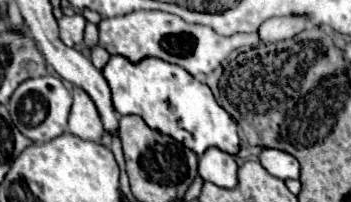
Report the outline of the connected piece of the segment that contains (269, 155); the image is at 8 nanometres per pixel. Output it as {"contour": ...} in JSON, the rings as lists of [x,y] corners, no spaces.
{"contour":[[[262,148],[258,160],[272,176],[276,176],[280,180],[286,180],[286,178],[298,180],[298,176],[300,176],[300,164],[288,152],[282,152],[276,148]]]}

